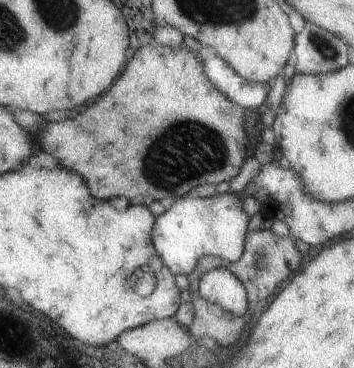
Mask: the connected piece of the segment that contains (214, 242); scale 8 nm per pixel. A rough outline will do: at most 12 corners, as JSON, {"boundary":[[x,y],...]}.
{"boundary":[[238,193],[185,195],[155,217],[163,266],[237,262],[249,216]]}

